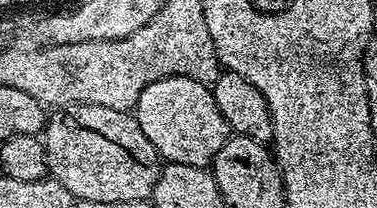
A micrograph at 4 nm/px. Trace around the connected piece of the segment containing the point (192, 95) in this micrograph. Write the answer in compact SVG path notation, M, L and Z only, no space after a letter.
M182 76L154 80L154 84L142 88L142 96L138 96L134 107L134 117L142 132L146 132L146 140L154 144L165 163L211 167L222 144L230 137L226 120L222 112L218 112L218 104L214 104L211 89L205 83Z

